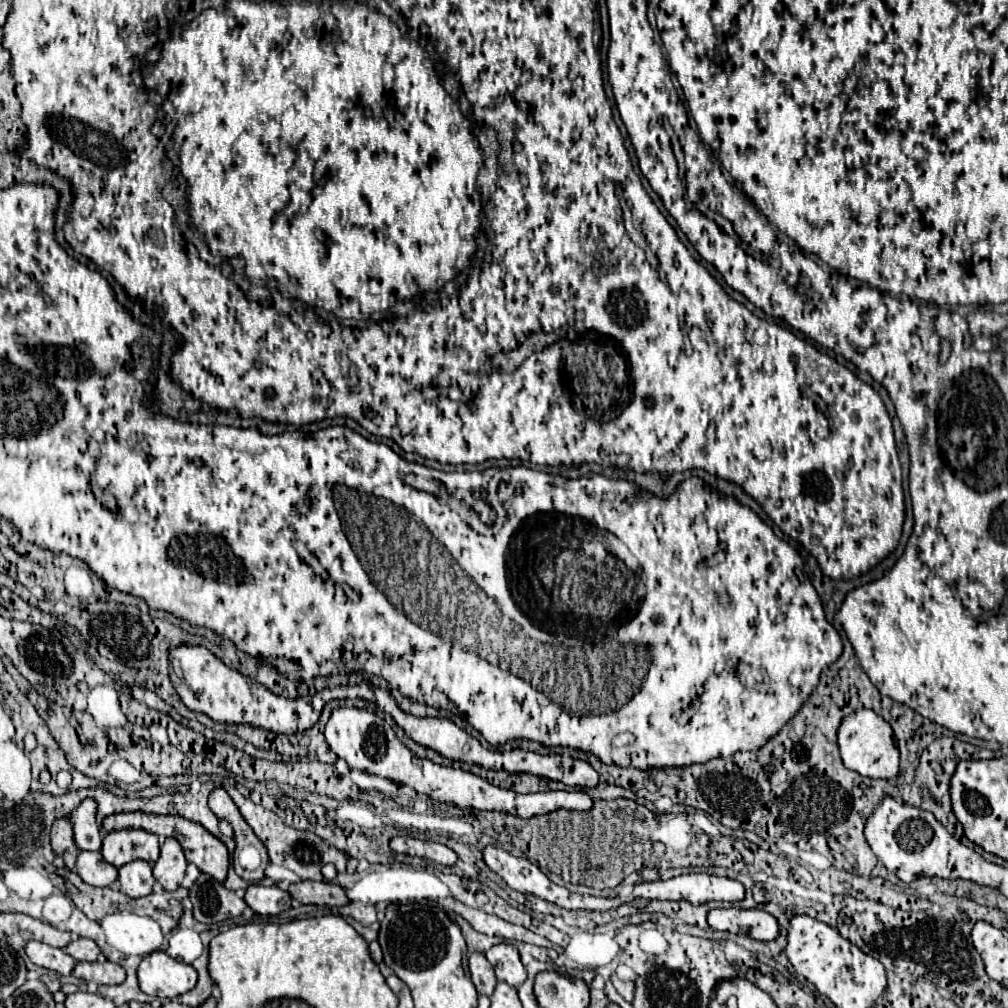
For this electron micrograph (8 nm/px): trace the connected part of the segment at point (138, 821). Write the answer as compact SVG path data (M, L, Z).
M124 812L124 814L106 816L106 820L102 820L102 826L106 832L122 830L122 828L142 828L146 832L152 832L152 834L158 834L164 838L172 836L182 844L186 860L196 864L200 872L214 876L214 880L218 880L218 882L226 880L226 872L228 872L228 864L230 864L226 846L216 836L212 836L208 830L204 830L200 824L194 824L182 816L156 816L156 814L146 814L146 812Z

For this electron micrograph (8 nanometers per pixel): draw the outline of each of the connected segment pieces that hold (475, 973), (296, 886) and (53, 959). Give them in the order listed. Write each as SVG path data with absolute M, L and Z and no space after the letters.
M474 952L470 954L468 958L468 968L470 968L470 974L472 974L472 982L478 990L478 994L486 994L490 996L494 992L494 986L496 986L496 976L494 976L494 968L490 966L490 962L486 960L484 954L480 952Z
M302 880L288 886L288 892L294 900L302 904L316 904L316 906L344 906L348 904L348 898L344 890L334 882L312 882Z
M36 940L26 942L26 954L36 966L58 972L62 976L72 974L72 968L76 964L76 960L70 954L66 954L62 948L54 948L44 942L36 942Z

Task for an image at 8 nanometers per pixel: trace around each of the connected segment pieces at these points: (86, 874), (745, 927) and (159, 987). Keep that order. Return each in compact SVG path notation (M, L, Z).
M80 852L76 872L90 886L110 886L118 878L116 868L108 864L100 852Z
M714 908L708 912L708 924L712 930L726 930L732 934L748 934L756 940L774 940L778 936L778 922L764 910L738 910L738 908Z
M156 950L142 958L138 966L140 990L148 996L176 998L196 986L196 970L184 962L170 958L166 952Z

